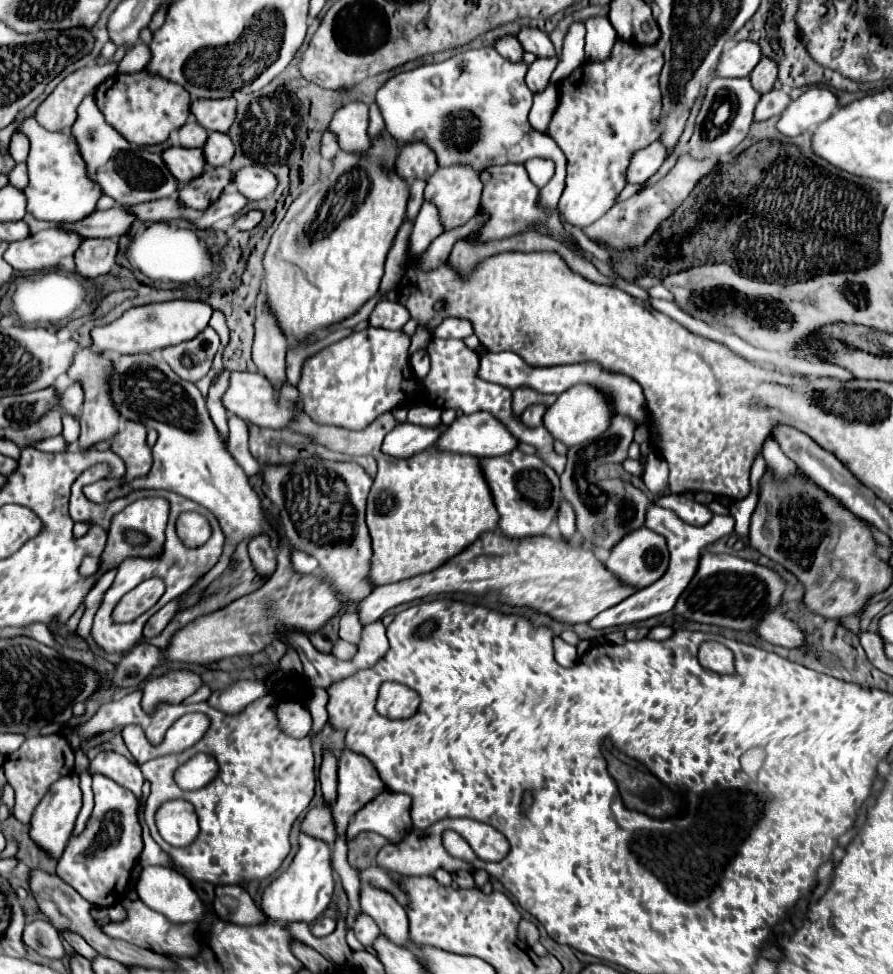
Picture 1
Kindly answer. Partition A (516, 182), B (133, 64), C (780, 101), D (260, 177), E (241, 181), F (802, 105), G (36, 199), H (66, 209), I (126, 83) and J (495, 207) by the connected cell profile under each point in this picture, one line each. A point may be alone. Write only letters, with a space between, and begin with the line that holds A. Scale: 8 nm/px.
A J
B
C
D E
F
G H
I

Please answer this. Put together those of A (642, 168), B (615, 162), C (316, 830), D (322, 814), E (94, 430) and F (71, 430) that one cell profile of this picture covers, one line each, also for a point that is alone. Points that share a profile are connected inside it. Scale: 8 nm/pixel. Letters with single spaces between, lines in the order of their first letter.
A
B
C D
E
F

